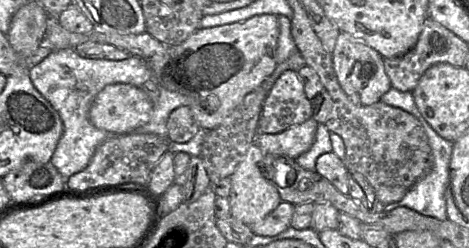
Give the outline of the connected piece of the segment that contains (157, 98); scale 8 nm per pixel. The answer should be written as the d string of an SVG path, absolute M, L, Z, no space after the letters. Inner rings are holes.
M73 48L52 50L45 59L30 68L29 77L34 87L49 101L62 120L63 133L50 162L65 179L85 169L97 147L109 136L115 135L98 129L89 119L93 100L105 86L115 83L130 84L148 95L152 103L152 116L146 124L134 130L136 133L153 133L168 137L167 120L170 113L180 106L190 105L190 100L185 95L164 88L146 60L136 56L116 61L83 58Z

